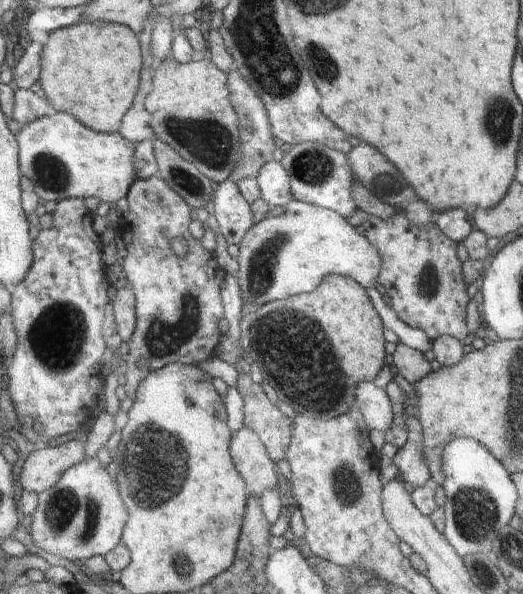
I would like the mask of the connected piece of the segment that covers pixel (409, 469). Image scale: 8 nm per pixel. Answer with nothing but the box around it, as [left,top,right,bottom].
[396,417,431,487]

